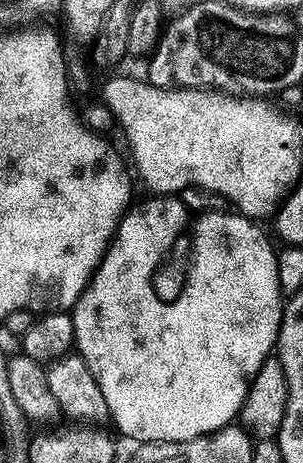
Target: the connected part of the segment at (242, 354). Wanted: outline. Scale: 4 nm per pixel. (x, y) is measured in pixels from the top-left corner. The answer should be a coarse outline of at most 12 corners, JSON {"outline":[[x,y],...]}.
{"outline":[[177,196],[125,211],[71,311],[134,443],[213,434],[274,353],[278,251]]}

